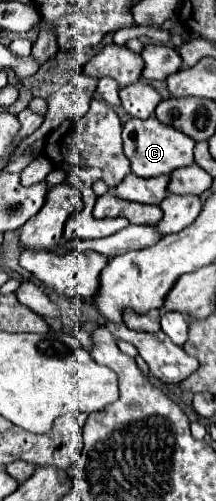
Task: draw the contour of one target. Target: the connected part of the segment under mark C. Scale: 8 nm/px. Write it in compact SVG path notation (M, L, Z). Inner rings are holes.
M154 115L146 121L130 119L122 125L122 139L124 139L124 155L130 159L130 169L134 175L150 179L158 175L168 175L174 169L188 167L194 163L194 141L184 135L182 131L160 123Z

